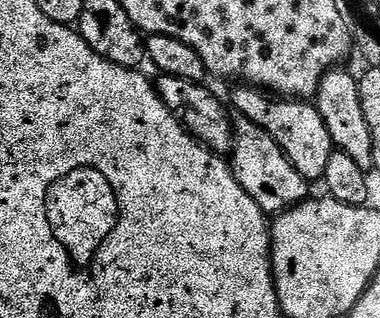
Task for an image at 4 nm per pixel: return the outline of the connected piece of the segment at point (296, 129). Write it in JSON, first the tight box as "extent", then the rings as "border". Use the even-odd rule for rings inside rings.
{"extent":[231,87,334,183],"border":[[[240,87],[232,97],[231,104],[236,104],[235,112],[241,117],[258,119],[258,123],[282,147],[282,151],[294,163],[298,175],[302,175],[309,183],[319,182],[326,175],[326,163],[330,163],[330,155],[334,146],[330,139],[330,131],[326,131],[326,123],[322,123],[322,115],[315,104],[304,99],[277,99],[265,90],[255,87]]]}

